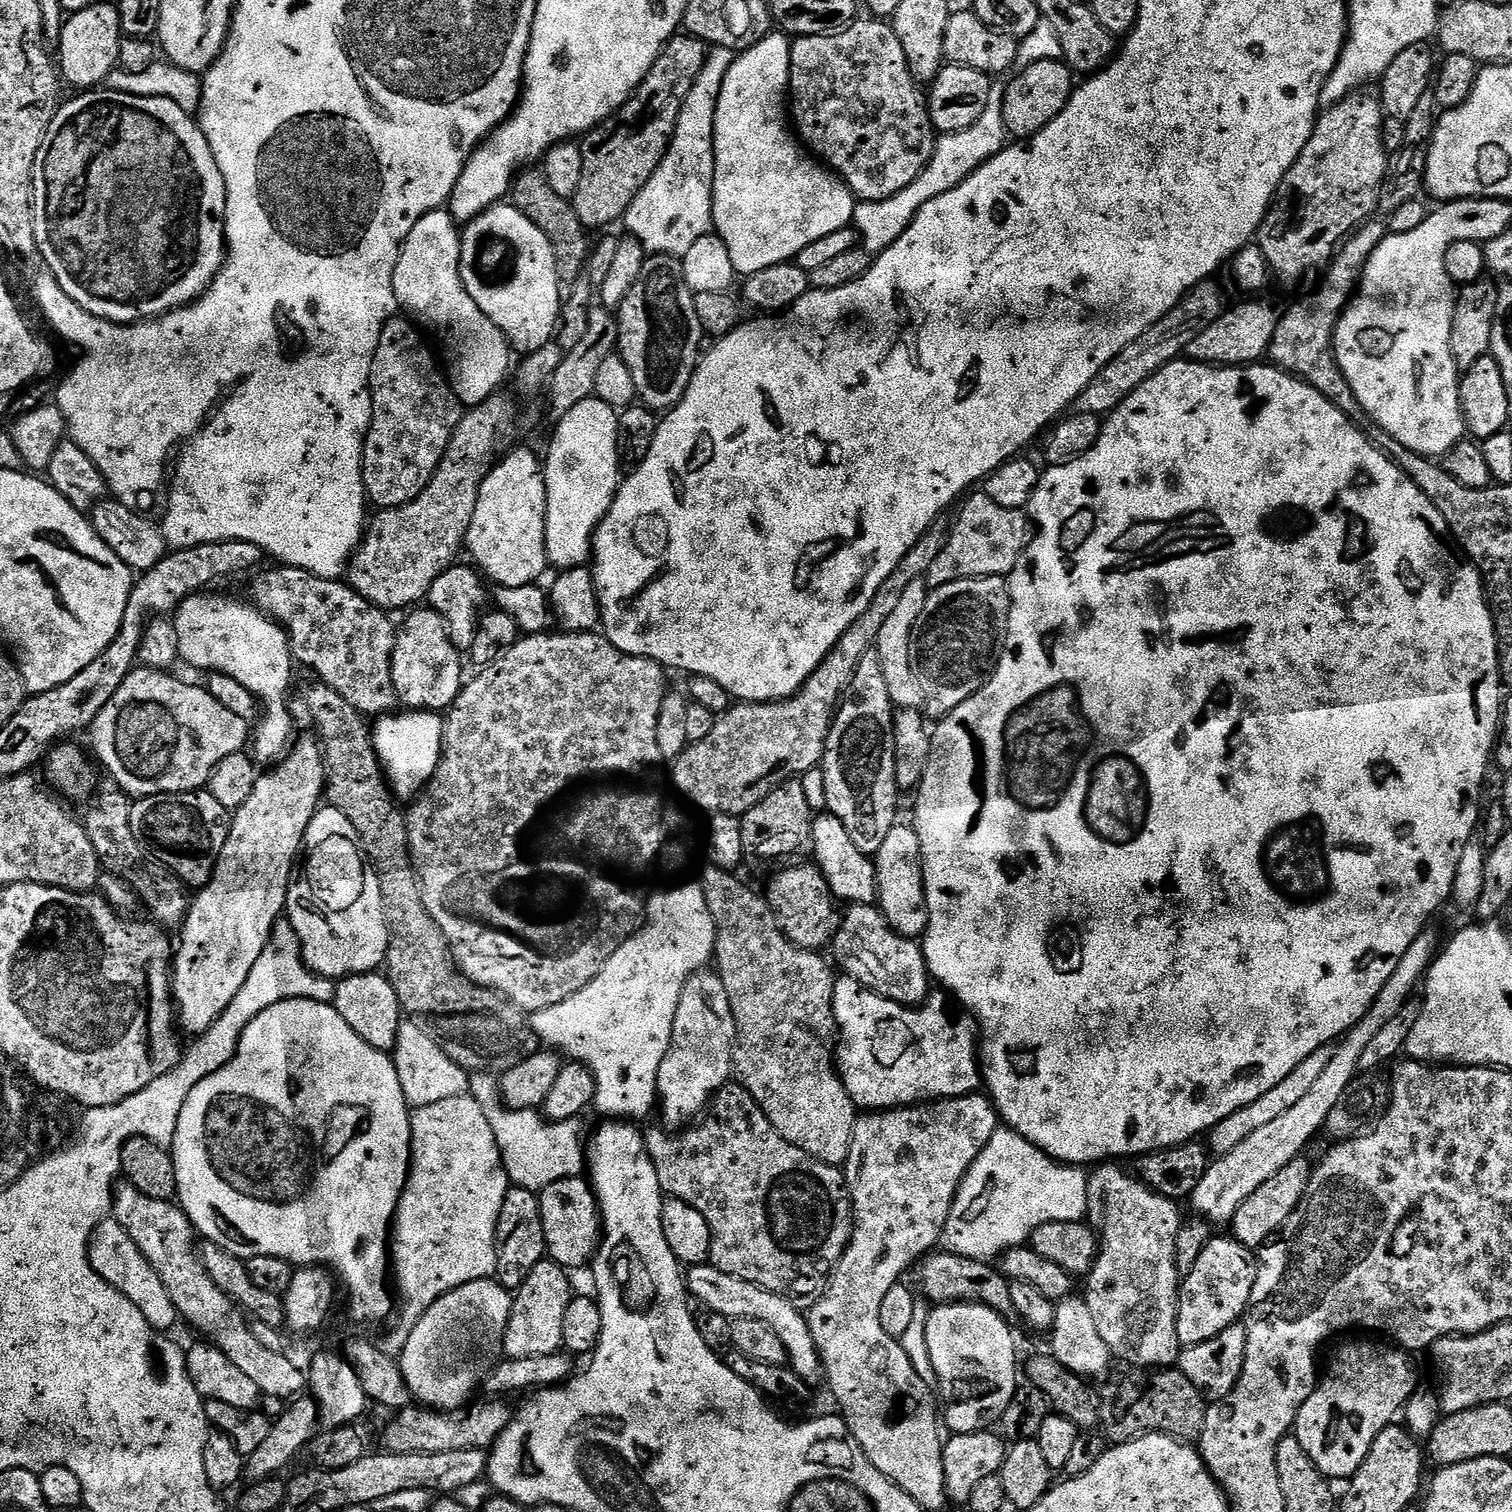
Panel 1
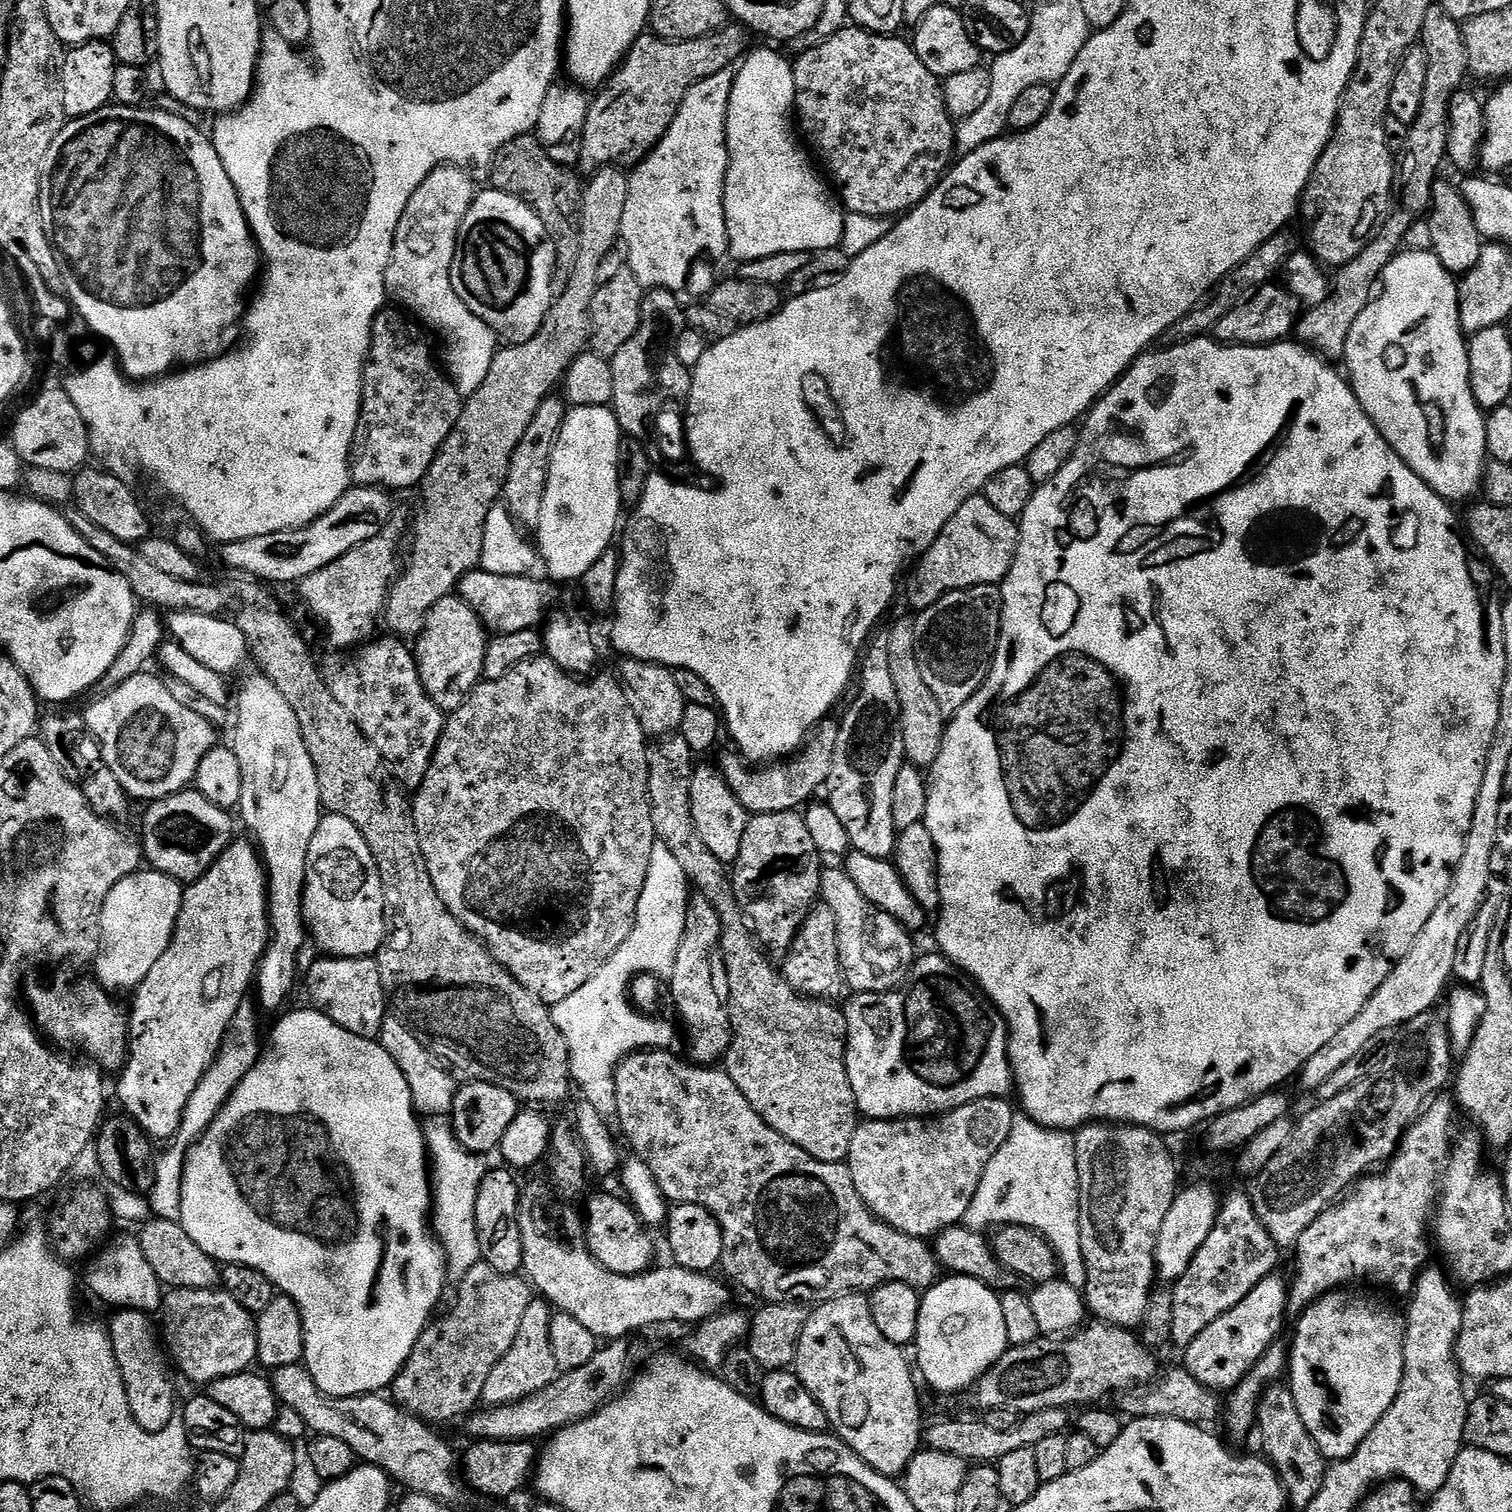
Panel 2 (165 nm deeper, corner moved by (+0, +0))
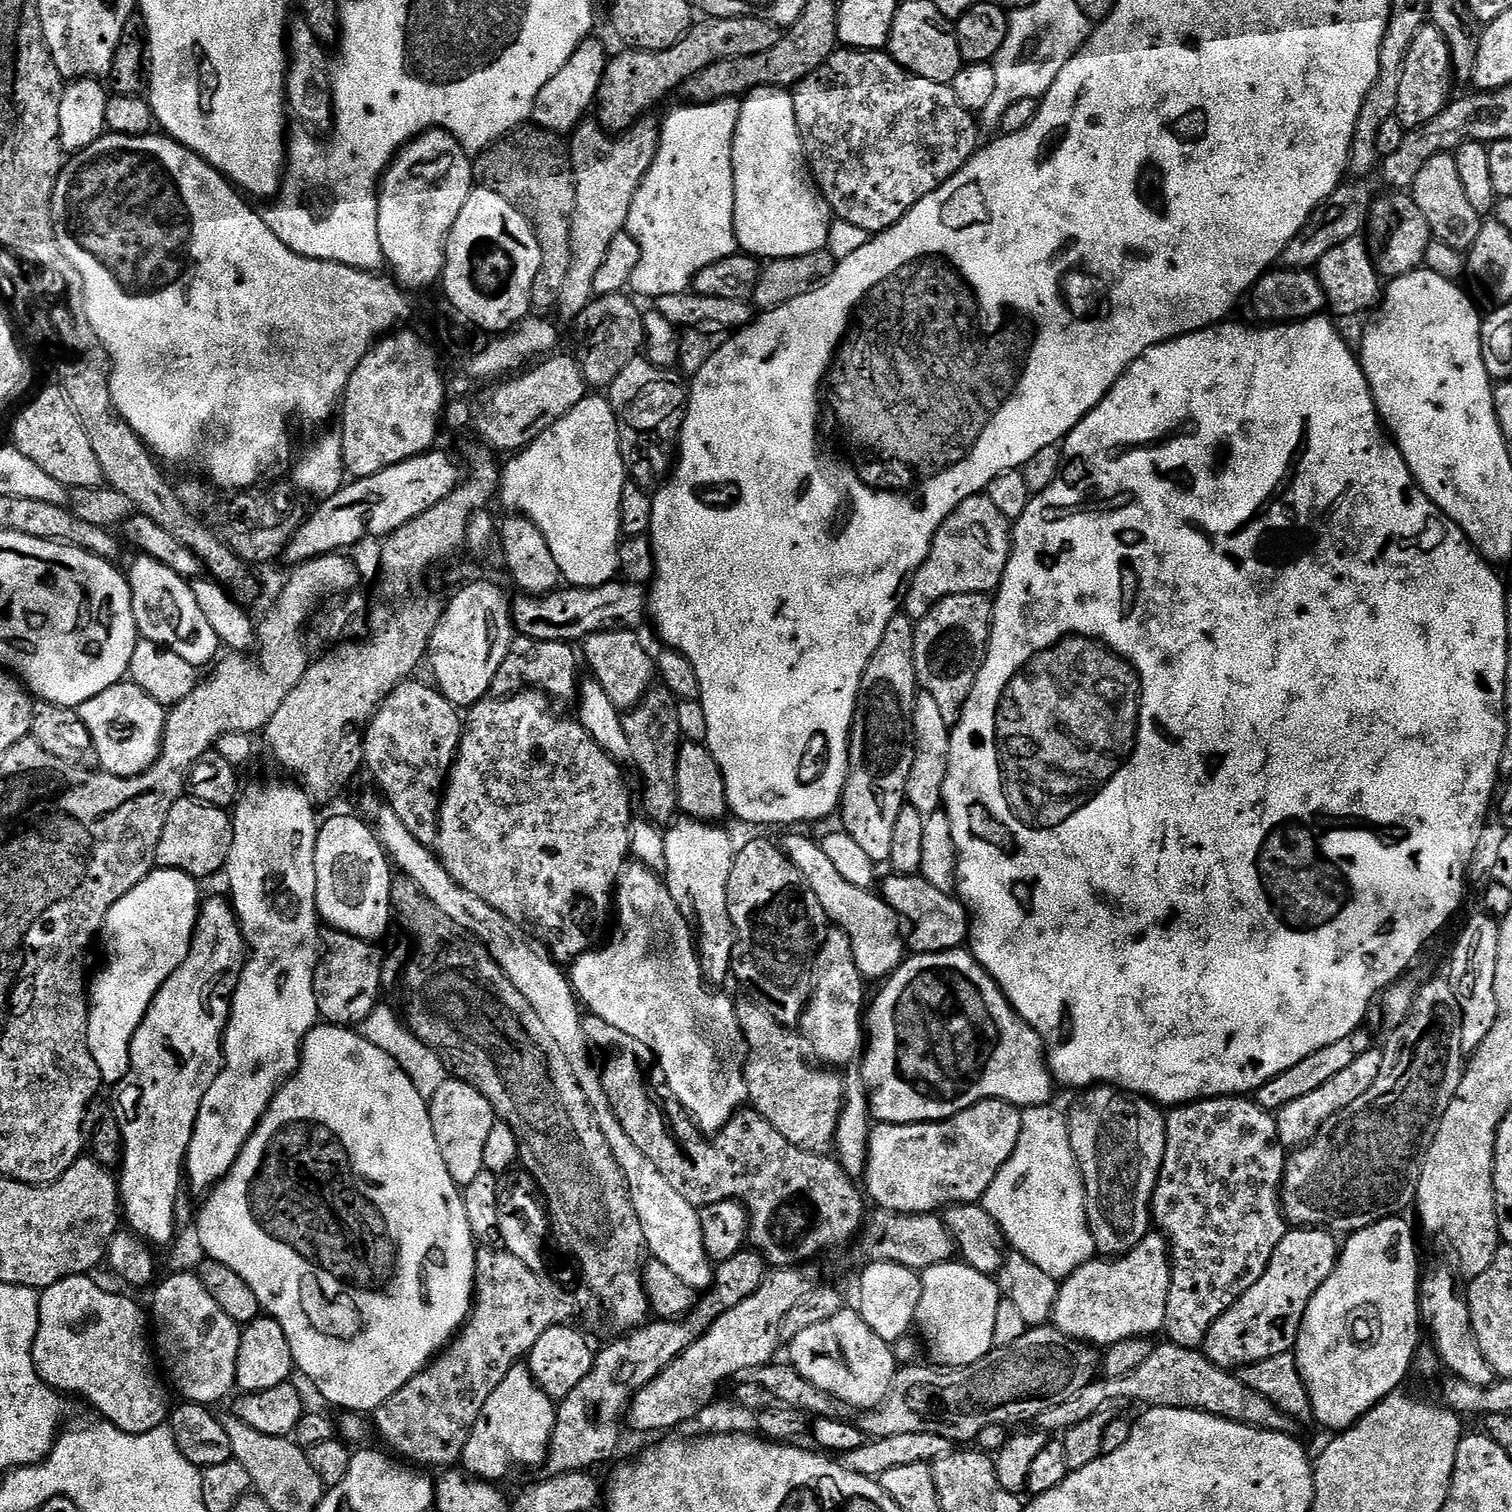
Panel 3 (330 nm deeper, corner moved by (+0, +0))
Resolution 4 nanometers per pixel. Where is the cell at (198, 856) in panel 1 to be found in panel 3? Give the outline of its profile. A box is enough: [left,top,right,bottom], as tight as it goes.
[156,798,234,878]

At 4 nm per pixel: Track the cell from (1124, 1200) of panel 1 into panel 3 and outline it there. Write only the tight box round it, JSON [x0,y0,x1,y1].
[1066,1086,1166,1258]

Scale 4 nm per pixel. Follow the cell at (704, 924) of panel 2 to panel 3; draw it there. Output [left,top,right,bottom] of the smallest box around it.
[662,818,734,986]

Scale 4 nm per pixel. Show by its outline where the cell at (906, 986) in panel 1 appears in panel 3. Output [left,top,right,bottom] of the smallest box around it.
[782,836,906,982]

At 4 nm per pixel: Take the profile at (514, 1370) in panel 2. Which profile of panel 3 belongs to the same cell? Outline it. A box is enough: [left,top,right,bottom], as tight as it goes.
[462,1363,557,1482]

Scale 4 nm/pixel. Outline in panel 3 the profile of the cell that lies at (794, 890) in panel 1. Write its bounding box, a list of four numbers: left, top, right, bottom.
[798,926,866,1066]

